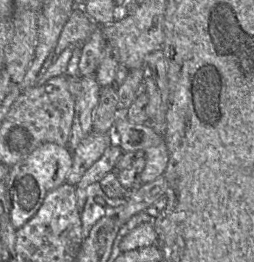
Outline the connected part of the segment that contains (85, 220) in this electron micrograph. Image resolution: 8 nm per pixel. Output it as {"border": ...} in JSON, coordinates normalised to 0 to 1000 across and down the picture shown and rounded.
{"border":[[[386,695],[362,698],[343,718],[343,756],[327,798],[315,809],[327,916],[346,901],[374,851],[441,794],[492,779],[496,756],[421,752]]]}

